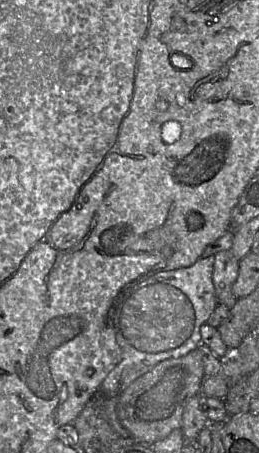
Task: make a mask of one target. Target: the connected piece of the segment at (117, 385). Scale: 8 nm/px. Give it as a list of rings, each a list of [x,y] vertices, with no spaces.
[[[215,257],[200,258],[187,268],[147,275],[128,285],[117,298],[113,310],[113,327],[116,340],[121,348],[121,360],[102,382],[99,394],[102,398],[104,418],[122,437],[130,437],[129,432],[120,423],[117,415],[117,403],[122,392],[137,378],[150,371],[158,363],[186,356],[201,345],[200,328],[218,305],[213,285]]]

